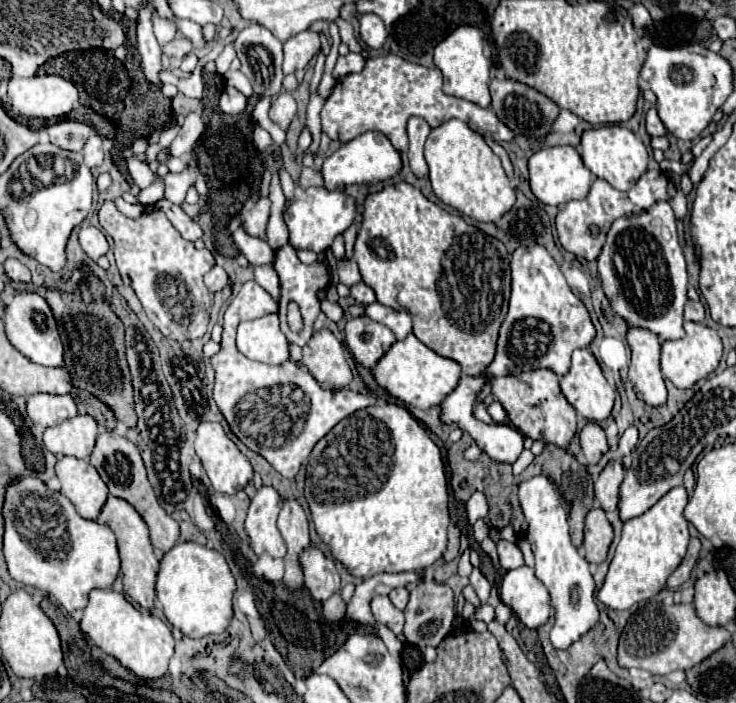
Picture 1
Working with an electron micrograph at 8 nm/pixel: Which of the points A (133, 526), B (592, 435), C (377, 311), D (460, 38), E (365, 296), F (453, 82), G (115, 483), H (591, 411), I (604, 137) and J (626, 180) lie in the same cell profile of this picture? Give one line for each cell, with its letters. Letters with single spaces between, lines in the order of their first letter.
A
B
C
D F
E
G
H
I J

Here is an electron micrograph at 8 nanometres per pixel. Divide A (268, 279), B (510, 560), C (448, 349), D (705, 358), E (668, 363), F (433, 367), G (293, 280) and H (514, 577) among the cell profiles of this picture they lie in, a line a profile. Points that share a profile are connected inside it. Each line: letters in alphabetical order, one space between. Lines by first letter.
A
B
C
D E
F
G
H

